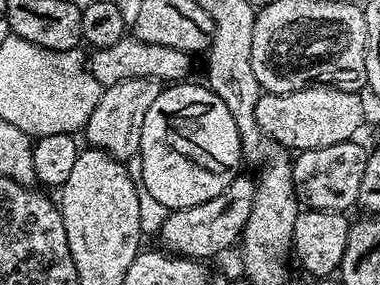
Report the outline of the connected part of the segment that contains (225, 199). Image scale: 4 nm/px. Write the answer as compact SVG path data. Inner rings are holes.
M238 176L219 196L211 196L211 200L203 200L203 204L195 204L191 208L170 210L167 220L163 220L163 228L159 235L160 245L168 253L182 258L210 260L216 254L238 245L241 233L245 230L247 220L251 216L251 208L257 191L256 181L251 177Z

